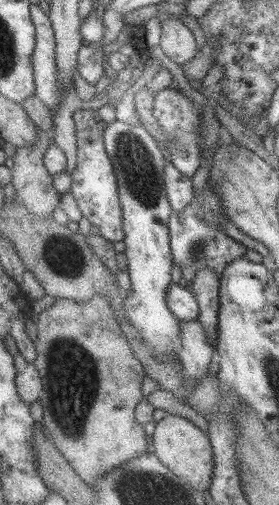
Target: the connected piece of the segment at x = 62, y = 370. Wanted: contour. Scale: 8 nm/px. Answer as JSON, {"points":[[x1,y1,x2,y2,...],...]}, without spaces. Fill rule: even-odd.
{"points":[[96,294,89,302,56,299,51,307,40,313,38,332,34,342,37,358,33,364,43,383,39,398,44,412,41,426,49,430,56,447,75,473,95,488,96,480,102,474,131,462,136,454,147,450,149,442,144,425,137,422,135,416,136,406,145,398,141,393,144,366,133,354,122,326,115,319,108,297,102,294]]}

